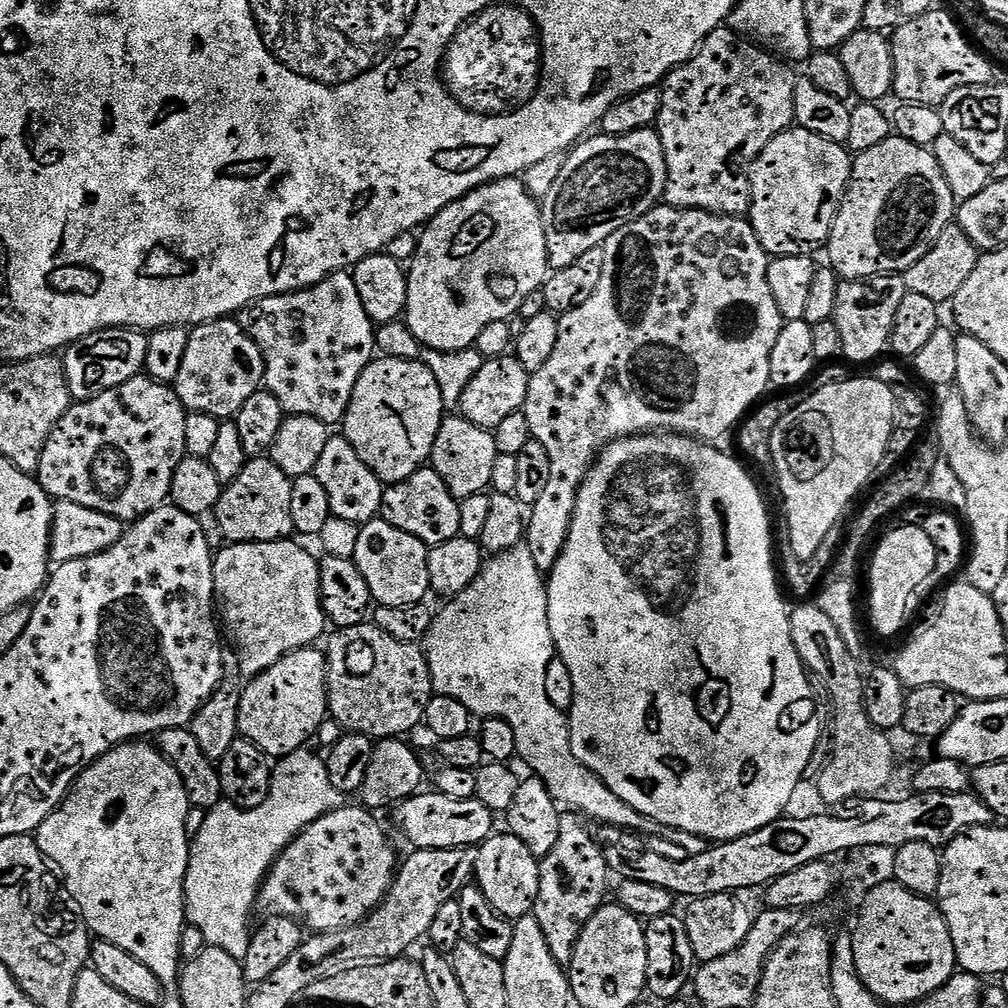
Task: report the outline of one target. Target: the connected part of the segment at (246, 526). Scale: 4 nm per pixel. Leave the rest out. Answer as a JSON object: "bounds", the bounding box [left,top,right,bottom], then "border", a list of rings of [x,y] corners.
{"bounds":[214,458,293,544],"border":[[[252,458],[232,484],[223,489],[214,517],[224,531],[225,541],[233,544],[261,544],[293,535],[290,498],[293,481],[271,458]]]}

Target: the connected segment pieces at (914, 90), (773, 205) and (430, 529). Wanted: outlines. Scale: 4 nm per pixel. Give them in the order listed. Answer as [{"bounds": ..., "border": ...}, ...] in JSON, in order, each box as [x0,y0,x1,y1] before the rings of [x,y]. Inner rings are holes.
[{"bounds":[891,12,993,106],"border":[[[924,12],[921,16],[916,16],[913,20],[906,21],[900,29],[897,27],[891,33],[892,86],[895,95],[900,95],[899,99],[901,101],[910,104],[939,106],[943,104],[951,92],[958,90],[962,86],[978,86],[979,84],[993,83],[993,61],[983,51],[977,50],[975,47],[972,49],[968,45],[969,37],[962,31],[961,25],[957,23],[954,16],[953,20],[951,14],[948,12]]]},{"bounds":[747,126,852,244],"border":[[[799,126],[786,132],[779,132],[776,137],[763,145],[760,155],[747,169],[748,184],[752,188],[750,197],[750,223],[761,238],[767,236],[792,236],[796,244],[820,244],[827,241],[832,232],[831,219],[820,220],[827,204],[839,205],[844,199],[844,190],[849,187],[852,176],[852,160],[847,147],[835,144],[810,130]]]},{"bounds":[380,466,460,546],"border":[[[421,466],[398,483],[388,484],[384,489],[380,516],[398,530],[416,537],[424,546],[450,542],[460,535],[460,501],[452,495],[444,477],[431,466]]]}]

